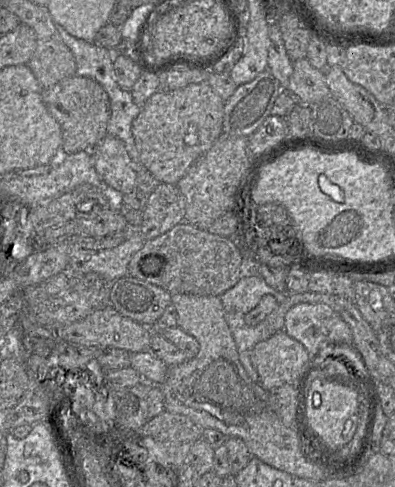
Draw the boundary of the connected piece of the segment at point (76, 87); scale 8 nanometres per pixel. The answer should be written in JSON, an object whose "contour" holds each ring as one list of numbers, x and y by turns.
{"contour":[[77,75,63,79,44,88,42,99,61,127,62,149,65,154,93,150,107,135,107,124,111,115,110,100,104,88,94,79]]}

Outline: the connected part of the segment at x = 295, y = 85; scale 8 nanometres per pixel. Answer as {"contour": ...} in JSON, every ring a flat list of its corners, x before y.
{"contour":[[307,58,293,62,293,73,287,88,294,92,303,104,314,104,330,95,324,71,313,67]]}

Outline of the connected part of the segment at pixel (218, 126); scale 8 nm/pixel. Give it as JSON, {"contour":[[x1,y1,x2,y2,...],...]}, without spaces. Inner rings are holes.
{"contour":[[207,81,191,83,170,92,155,92,132,122,132,133,141,164,160,183,177,184,190,166,204,155,222,134,225,101]]}

